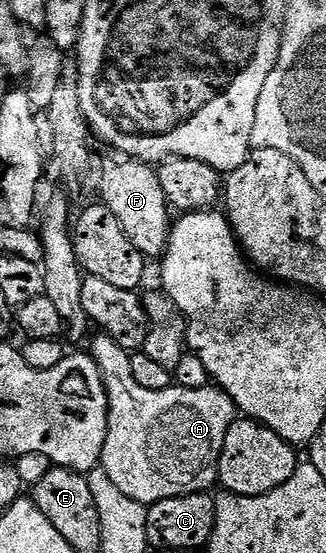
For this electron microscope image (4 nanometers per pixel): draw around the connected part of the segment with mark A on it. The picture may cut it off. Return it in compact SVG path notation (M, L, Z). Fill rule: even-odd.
M97 335L97 340L91 341L92 348L90 354L94 358L94 362L98 366L98 370L104 379L106 386L106 394L108 395L108 429L106 430L106 442L102 446L102 454L100 455L99 467L104 468L106 474L109 475L110 481L118 490L122 490L122 494L133 499L134 502L145 506L157 504L160 500L166 498L182 498L186 494L198 494L199 492L211 493L212 487L217 487L220 479L220 455L222 454L222 442L226 442L226 434L230 430L230 426L238 419L238 409L236 403L232 401L228 395L218 386L209 386L207 388L199 388L198 390L186 390L179 386L173 386L166 390L145 390L143 386L138 386L138 382L134 382L134 373L130 371L131 355L126 350L122 350L122 346L113 336Z

